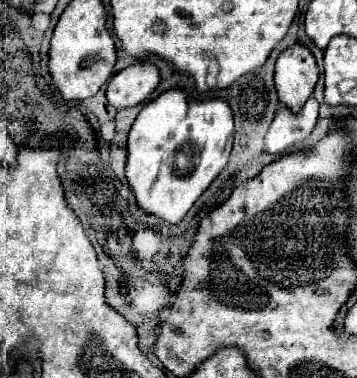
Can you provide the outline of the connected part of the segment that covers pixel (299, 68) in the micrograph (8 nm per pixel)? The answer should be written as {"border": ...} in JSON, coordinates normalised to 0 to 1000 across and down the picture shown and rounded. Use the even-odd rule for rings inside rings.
{"border":[[[838,111],[782,148],[770,169],[770,238],[782,270],[804,291],[838,296],[877,249],[888,212],[894,180],[882,169],[882,153]]]}

